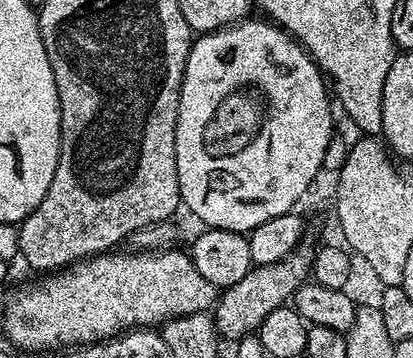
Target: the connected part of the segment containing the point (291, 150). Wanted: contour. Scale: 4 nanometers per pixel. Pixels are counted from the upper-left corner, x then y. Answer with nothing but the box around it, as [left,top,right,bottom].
[175,18,335,234]

